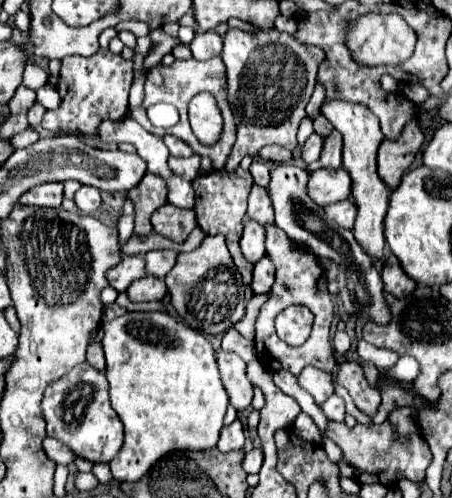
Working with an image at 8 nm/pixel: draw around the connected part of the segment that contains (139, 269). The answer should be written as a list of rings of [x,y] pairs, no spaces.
[[[124,256],[122,262],[106,274],[108,284],[114,286],[118,292],[126,292],[126,288],[142,276],[146,276],[146,264],[142,256]]]

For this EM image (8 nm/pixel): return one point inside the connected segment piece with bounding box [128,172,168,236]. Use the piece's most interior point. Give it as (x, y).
(152, 192)

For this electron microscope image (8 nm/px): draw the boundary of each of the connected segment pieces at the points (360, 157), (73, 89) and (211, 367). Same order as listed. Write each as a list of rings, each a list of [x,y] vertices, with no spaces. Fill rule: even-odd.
[[[332,100],[322,106],[322,114],[332,122],[332,126],[342,132],[344,138],[344,148],[342,148],[342,168],[350,172],[352,178],[352,198],[356,200],[358,216],[354,222],[354,236],[362,248],[366,248],[366,254],[372,256],[374,260],[384,260],[384,234],[382,234],[382,222],[384,214],[388,210],[388,188],[380,180],[376,172],[376,152],[384,140],[380,132],[378,118],[362,104],[348,104],[342,100]]]
[[[98,52],[90,58],[84,56],[66,56],[62,58],[60,70],[60,96],[62,106],[58,110],[50,110],[42,118],[42,128],[52,132],[80,132],[80,134],[96,134],[96,128],[102,120],[120,120],[128,112],[128,90],[134,78],[132,60],[124,60],[112,52],[98,56]]]
[[[166,310],[126,312],[112,322],[104,322],[102,330],[106,378],[110,382],[110,402],[124,424],[124,444],[118,456],[110,462],[114,478],[122,482],[138,482],[162,456],[174,450],[204,452],[208,448],[214,448],[228,408],[228,394],[220,382],[210,340],[178,322]]]

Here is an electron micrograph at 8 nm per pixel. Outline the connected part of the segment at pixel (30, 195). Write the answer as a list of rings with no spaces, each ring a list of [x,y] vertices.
[[[42,184],[38,188],[30,188],[30,192],[24,192],[20,196],[22,204],[34,204],[34,206],[50,206],[58,208],[62,204],[62,184]]]

